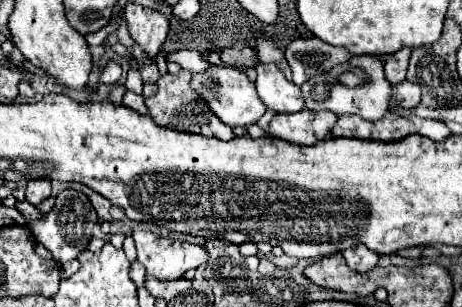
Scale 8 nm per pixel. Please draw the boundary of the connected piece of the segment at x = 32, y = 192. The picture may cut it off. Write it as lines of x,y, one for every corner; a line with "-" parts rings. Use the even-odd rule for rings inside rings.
33,179
33,181
27,183
25,199
27,199
31,205
41,203
41,201
47,199
49,195
51,195
51,183
49,183
49,179

